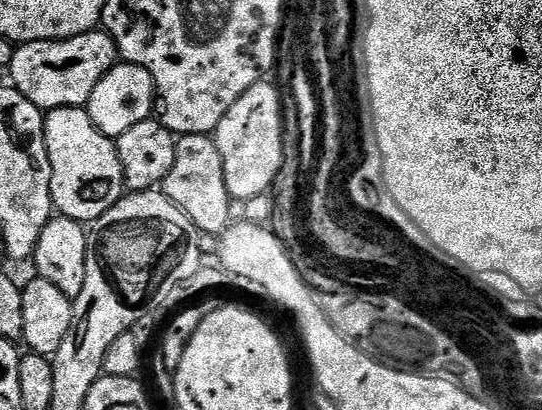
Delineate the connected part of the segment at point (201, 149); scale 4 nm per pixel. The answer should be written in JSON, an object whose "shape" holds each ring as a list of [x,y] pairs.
{"shape":[[[212,135],[179,136],[174,165],[170,165],[170,173],[166,173],[158,189],[174,206],[182,209],[182,213],[186,213],[197,232],[205,231],[208,235],[219,237],[233,222],[234,200],[226,189],[226,177],[222,173],[222,153],[218,153],[218,145]]]}

